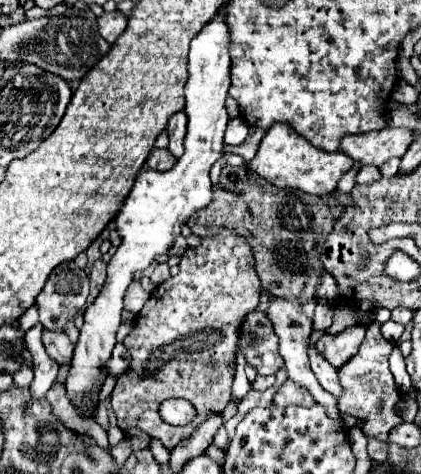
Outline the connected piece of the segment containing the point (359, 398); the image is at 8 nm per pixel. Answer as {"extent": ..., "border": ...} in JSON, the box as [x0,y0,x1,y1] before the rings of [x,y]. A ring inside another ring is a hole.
{"extent":[338,322,402,442],"border":[[[372,322],[366,330],[366,338],[358,350],[358,354],[338,370],[340,382],[344,386],[344,394],[340,398],[340,412],[352,414],[358,418],[360,428],[366,436],[378,438],[382,442],[388,440],[388,432],[402,422],[402,418],[396,412],[396,404],[400,402],[400,392],[394,384],[392,372],[388,368],[388,358],[392,354],[394,344],[384,340],[380,334],[380,324]]]}

